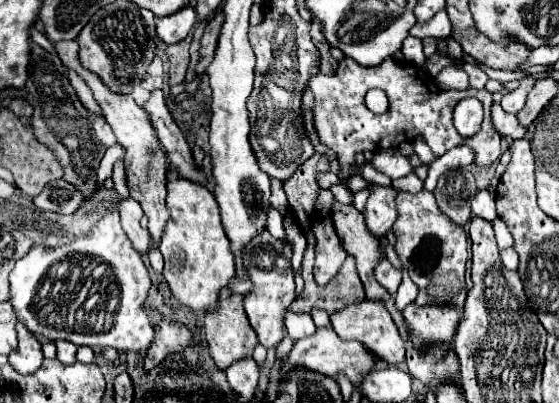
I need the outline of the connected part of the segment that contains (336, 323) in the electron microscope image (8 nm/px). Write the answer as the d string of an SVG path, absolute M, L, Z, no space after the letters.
M364 299L362 303L348 305L346 309L338 311L338 313L332 313L330 321L332 321L332 327L338 333L338 337L362 341L382 361L400 363L400 361L406 359L406 347L404 347L404 341L400 337L400 331L398 331L394 319L390 317L390 313L388 313L388 309L384 307L382 301L378 301L378 299L376 301Z

